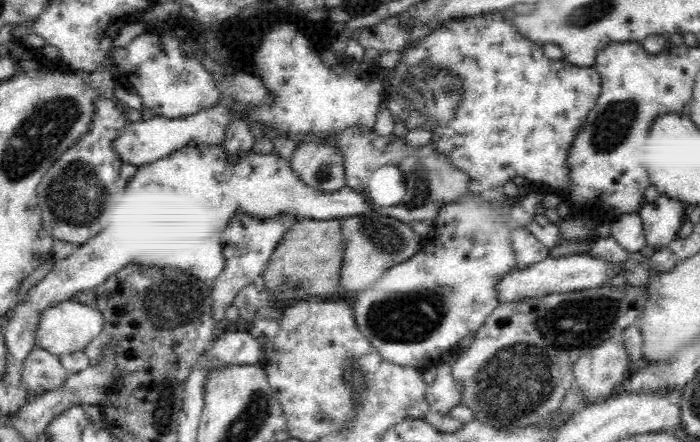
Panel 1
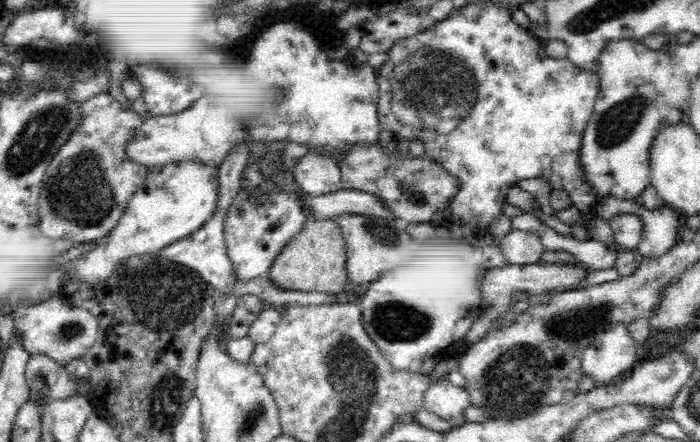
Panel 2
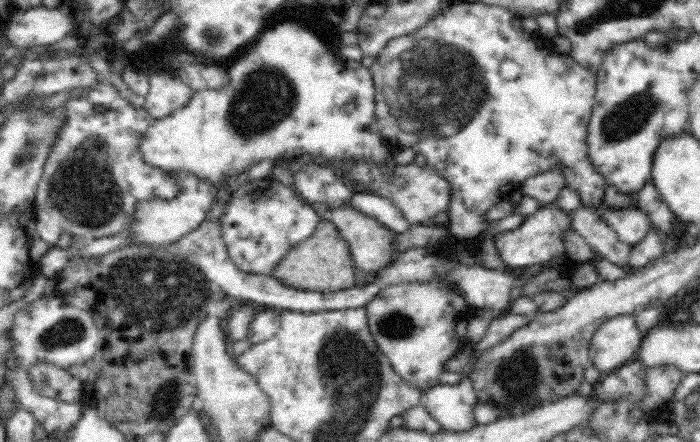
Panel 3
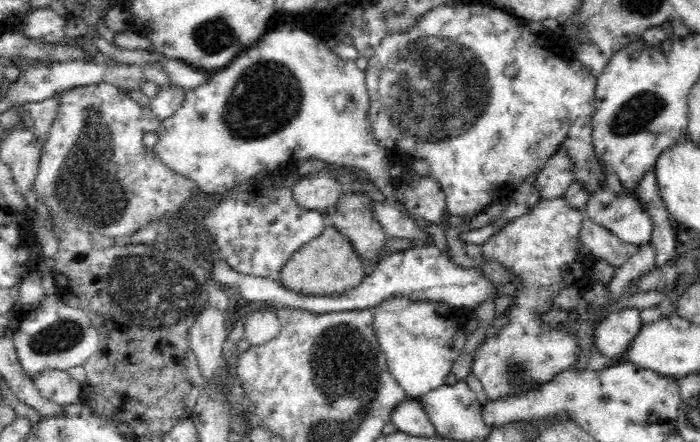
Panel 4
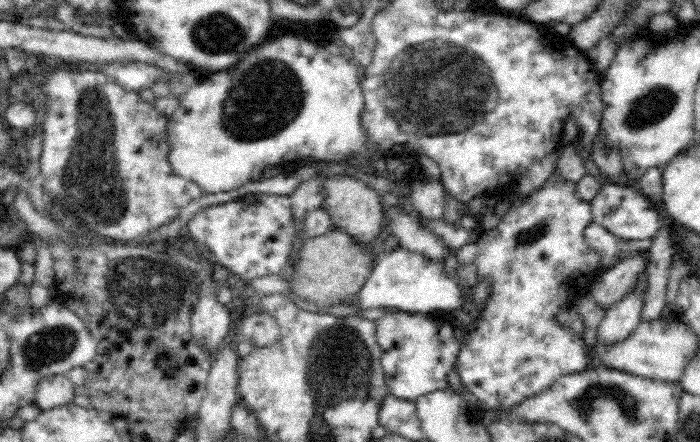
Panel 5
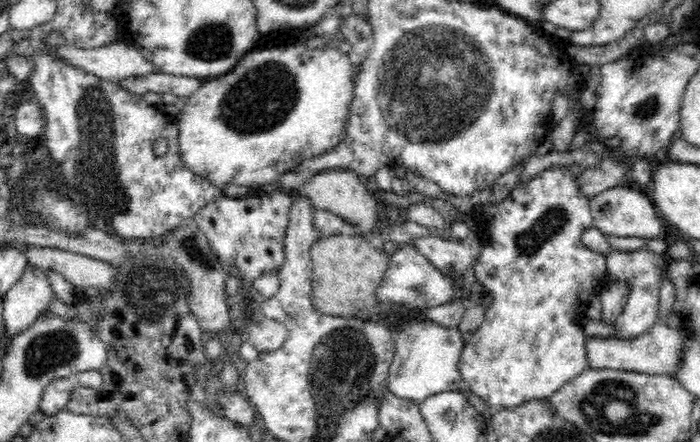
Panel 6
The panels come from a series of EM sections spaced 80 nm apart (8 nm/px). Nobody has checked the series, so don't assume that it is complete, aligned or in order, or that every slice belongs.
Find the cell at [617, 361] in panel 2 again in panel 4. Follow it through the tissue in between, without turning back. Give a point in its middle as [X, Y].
[614, 335]

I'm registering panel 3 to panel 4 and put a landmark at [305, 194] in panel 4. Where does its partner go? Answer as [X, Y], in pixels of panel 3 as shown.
[305, 194]

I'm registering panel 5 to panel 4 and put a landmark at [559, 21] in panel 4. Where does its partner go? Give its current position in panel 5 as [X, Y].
[564, 17]

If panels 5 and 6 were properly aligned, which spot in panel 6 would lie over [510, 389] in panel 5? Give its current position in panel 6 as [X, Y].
[518, 388]

